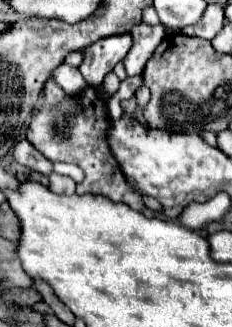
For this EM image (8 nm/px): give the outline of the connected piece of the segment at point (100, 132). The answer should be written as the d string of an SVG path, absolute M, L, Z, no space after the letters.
M50 77L44 83L44 95L48 97L48 101L44 101L44 105L40 107L40 111L32 117L32 123L26 131L26 137L30 139L30 143L42 151L44 157L48 157L50 161L64 161L64 163L74 163L84 171L84 181L78 187L78 193L98 193L98 195L106 195L108 199L116 201L116 203L126 203L132 209L144 213L146 217L154 217L154 211L148 209L142 201L142 197L128 185L124 173L120 171L114 155L110 153L110 147L106 143L106 131L110 127L110 115L106 105L96 97L94 87L88 87L84 93L80 93L80 101L82 101L82 113L78 113L78 117L62 117L62 113L50 113L50 109L54 109L54 105L58 105L58 101L66 99L66 93L62 91L62 87Z

